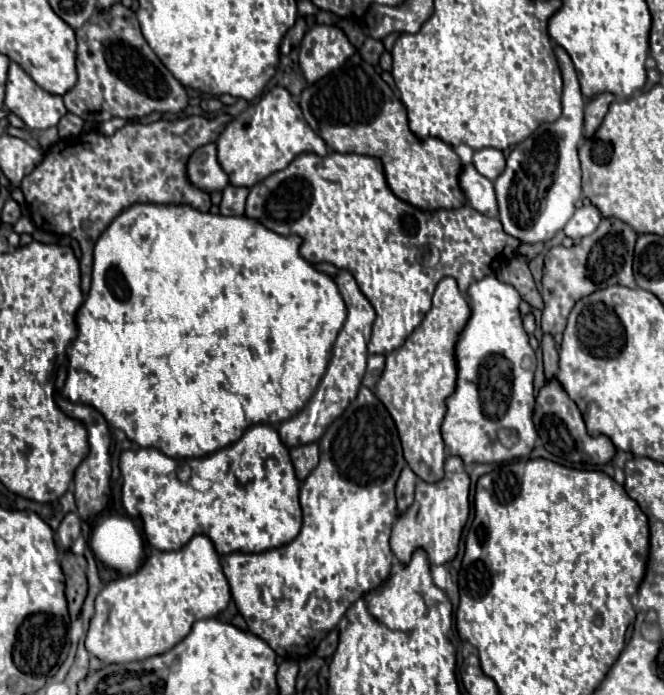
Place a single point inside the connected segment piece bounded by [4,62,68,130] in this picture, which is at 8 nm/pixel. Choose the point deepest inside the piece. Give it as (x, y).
(38, 109)

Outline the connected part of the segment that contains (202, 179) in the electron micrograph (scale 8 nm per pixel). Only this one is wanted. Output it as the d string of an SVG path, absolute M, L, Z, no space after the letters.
M214 142L198 148L190 156L188 170L190 170L190 180L194 182L194 186L202 186L202 190L206 190L206 192L224 190L230 182L226 172L222 170L222 166L218 162Z

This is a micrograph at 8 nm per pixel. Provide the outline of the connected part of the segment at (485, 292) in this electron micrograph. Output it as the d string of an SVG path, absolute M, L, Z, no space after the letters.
M486 276L466 292L470 302L470 318L456 342L456 368L458 380L456 390L446 398L446 416L442 422L442 438L452 456L462 458L464 464L494 464L514 458L526 458L538 438L534 426L534 368L536 356L528 342L528 332L522 326L520 314L520 294L510 286L500 282L496 276Z

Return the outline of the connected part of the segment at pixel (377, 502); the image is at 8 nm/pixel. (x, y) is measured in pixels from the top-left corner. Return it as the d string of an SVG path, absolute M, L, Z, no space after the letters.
M362 386L356 400L328 426L318 446L320 464L300 486L300 504L304 512L300 534L290 544L260 554L232 552L222 556L222 568L232 598L238 612L244 616L248 630L266 640L268 646L286 660L304 660L310 656L362 594L376 590L386 582L394 558L390 550L390 530L396 520L394 484L406 462L402 458L394 420L384 404L370 388Z

